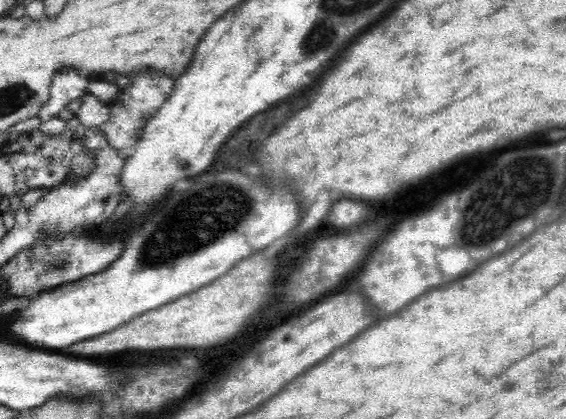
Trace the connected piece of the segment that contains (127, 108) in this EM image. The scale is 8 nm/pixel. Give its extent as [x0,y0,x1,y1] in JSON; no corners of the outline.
[98,67,175,156]

